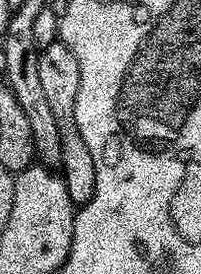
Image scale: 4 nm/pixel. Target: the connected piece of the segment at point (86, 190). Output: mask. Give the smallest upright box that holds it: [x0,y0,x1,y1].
[38,40,95,206]

